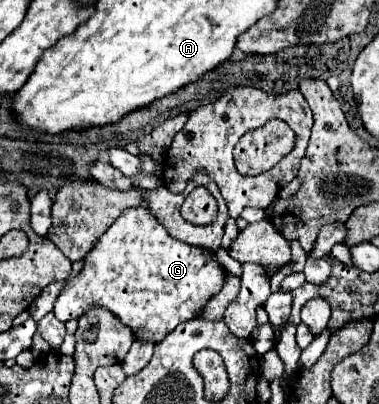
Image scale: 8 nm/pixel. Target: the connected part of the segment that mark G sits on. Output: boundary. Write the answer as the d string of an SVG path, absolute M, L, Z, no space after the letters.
M143 199L141 205L123 211L121 217L101 235L95 249L85 257L83 271L73 281L67 281L65 289L57 297L53 313L59 321L65 323L71 319L77 320L91 305L97 303L121 317L121 321L133 329L137 339L149 339L159 343L179 323L183 323L185 319L193 319L199 309L221 289L223 279L225 269L211 259L211 253L201 247L193 247L181 243L179 239L173 239L165 231L163 223L151 213L149 201Z

